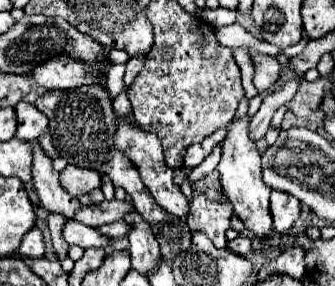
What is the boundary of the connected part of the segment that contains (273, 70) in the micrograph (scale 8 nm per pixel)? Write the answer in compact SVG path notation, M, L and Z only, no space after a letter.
M247 49L253 67L255 67L255 75L253 75L253 85L259 93L267 93L277 79L281 77L281 63L277 61L277 57L271 55L261 55L255 49Z

